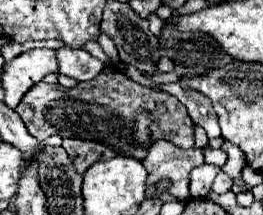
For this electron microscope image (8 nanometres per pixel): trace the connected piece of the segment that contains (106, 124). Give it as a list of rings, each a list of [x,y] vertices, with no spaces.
[[[106,67],[96,79],[88,83],[78,83],[72,89],[40,81],[36,83],[36,87],[30,87],[30,91],[24,95],[24,99],[16,107],[30,135],[40,141],[48,139],[50,135],[60,135],[60,137],[72,135],[80,139],[100,141],[120,151],[126,151],[126,155],[144,159],[146,149],[138,149],[130,145],[132,143],[132,117],[140,109],[146,109],[154,117],[158,117],[156,119],[158,123],[154,123],[154,129],[152,129],[152,137],[172,141],[174,145],[182,149],[194,147],[192,119],[186,113],[186,107],[174,95],[160,91],[160,89],[144,87],[114,67]]]

